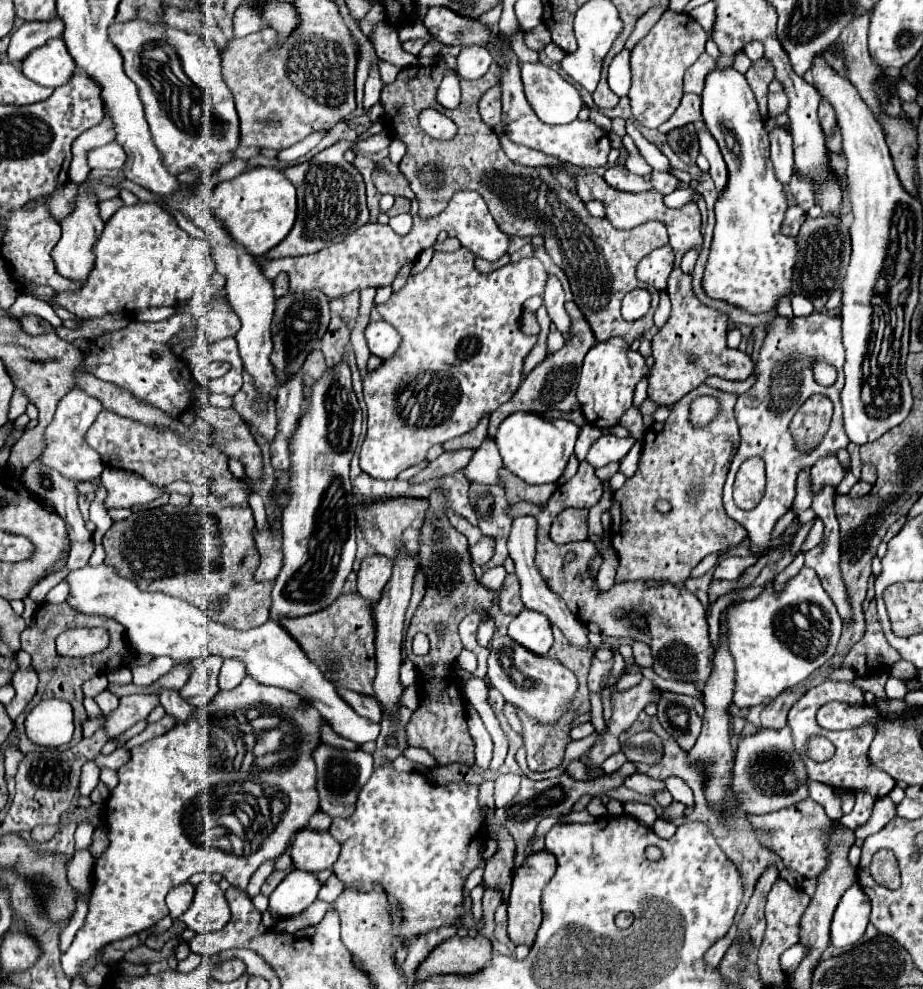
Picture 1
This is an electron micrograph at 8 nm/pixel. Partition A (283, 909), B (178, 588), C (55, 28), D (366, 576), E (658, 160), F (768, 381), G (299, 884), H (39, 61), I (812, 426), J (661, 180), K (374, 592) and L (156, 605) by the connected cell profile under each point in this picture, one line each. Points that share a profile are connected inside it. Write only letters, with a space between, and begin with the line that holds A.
A G
B
C
D K
E
F
H
I
J
L

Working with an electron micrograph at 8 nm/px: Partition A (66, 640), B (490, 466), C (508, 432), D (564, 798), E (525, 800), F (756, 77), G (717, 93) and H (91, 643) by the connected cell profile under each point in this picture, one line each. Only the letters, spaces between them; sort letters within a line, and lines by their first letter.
A H
B
C
D E
F
G

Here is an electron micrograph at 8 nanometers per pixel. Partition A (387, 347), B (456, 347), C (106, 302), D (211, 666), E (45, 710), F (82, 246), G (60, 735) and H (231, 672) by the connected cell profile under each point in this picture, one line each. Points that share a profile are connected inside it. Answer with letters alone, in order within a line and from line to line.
A
B
C
D
E G
F
H

